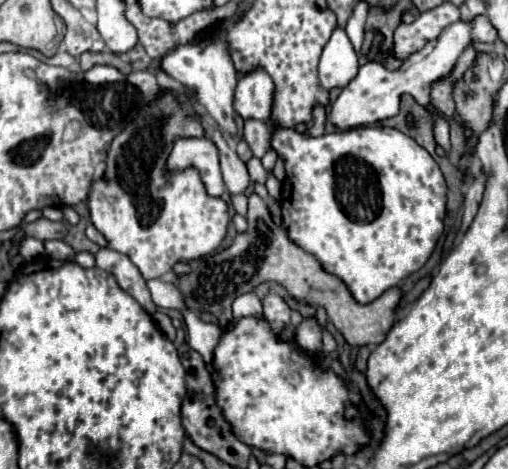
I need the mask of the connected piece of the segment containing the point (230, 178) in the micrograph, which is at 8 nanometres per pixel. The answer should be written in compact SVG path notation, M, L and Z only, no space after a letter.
M202 120L202 124L204 124L204 130L206 130L206 138L210 138L220 150L220 166L222 166L222 176L224 176L224 184L226 184L228 192L232 196L242 194L250 184L246 164L238 158L236 150L222 138L222 134L216 128L208 126L204 120Z

